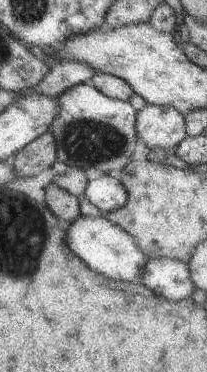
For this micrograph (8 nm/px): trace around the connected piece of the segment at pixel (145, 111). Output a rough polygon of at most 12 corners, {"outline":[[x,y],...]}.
{"outline":[[146,104],[136,114],[138,141],[173,150],[188,137],[182,113]]}

